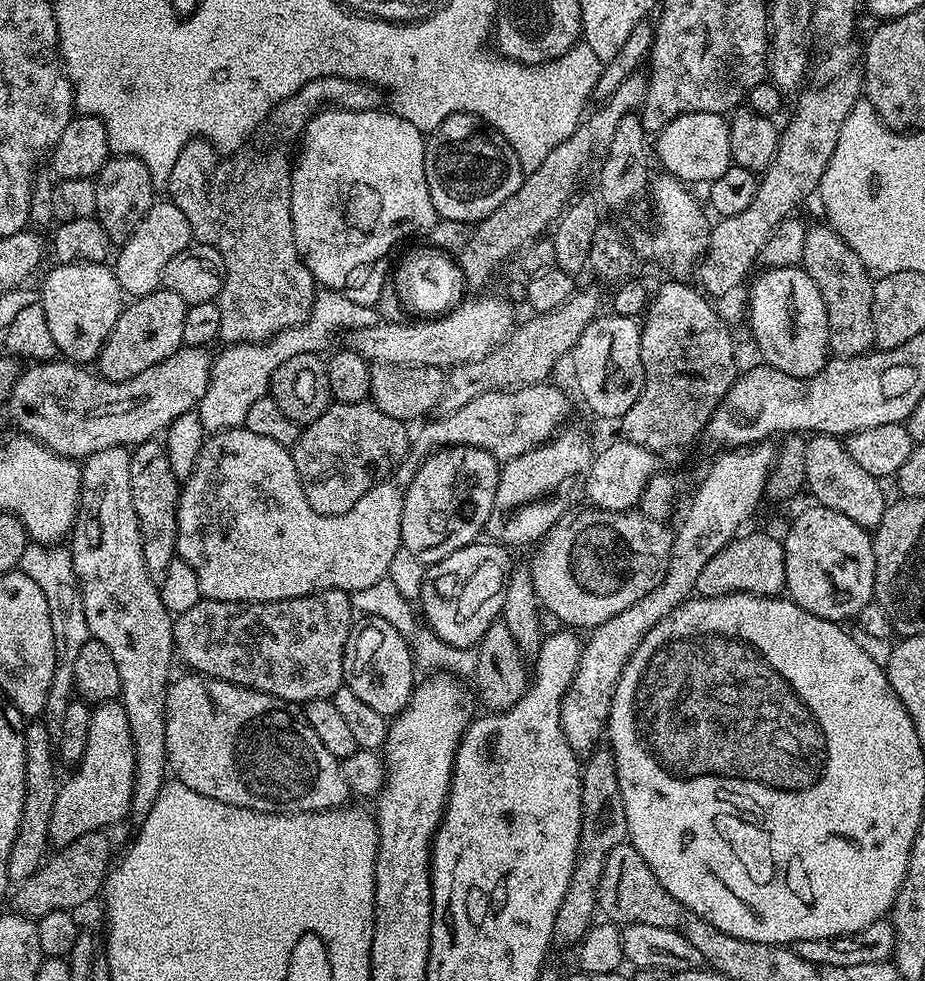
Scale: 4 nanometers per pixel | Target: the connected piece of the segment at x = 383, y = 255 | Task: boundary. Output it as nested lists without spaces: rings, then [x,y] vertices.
[[[325,108],[304,127],[304,135],[299,141],[298,155],[295,157],[294,167],[292,168],[292,221],[294,222],[294,242],[300,252],[300,259],[304,261],[304,265],[308,267],[312,277],[316,279],[317,285],[330,291],[338,291],[353,302],[373,306],[379,305],[382,288],[390,280],[390,264],[388,268],[387,256],[407,236],[414,235],[419,228],[423,231],[422,233],[428,234],[438,221],[436,207],[430,198],[430,190],[426,186],[425,143],[425,133],[418,131],[413,124],[406,122],[401,116],[388,110],[351,112],[341,108]]]

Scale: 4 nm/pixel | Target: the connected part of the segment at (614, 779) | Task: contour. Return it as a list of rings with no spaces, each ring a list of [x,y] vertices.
[[[597,746],[587,753],[580,773],[582,790],[582,830],[578,838],[578,854],[574,862],[574,874],[570,876],[570,886],[566,888],[566,898],[558,908],[558,918],[554,918],[553,945],[579,945],[598,916],[600,883],[606,870],[606,858],[614,846],[628,840],[626,806],[622,806],[622,790],[618,786],[618,770],[611,747]]]

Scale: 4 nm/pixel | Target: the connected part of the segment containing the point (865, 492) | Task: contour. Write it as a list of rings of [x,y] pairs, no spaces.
[[[813,435],[806,446],[806,488],[817,505],[821,508],[838,510],[846,514],[850,522],[874,530],[882,522],[886,507],[884,492],[880,489],[881,481],[866,474],[854,458],[850,458],[845,441],[834,436]]]

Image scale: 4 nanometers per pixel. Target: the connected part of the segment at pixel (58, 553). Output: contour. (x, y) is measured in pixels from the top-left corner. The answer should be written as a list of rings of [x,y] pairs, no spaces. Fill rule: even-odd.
[[[29,543],[28,548],[22,550],[18,568],[19,571],[26,574],[26,578],[31,578],[42,589],[42,595],[46,597],[46,606],[50,606],[50,626],[54,630],[56,669],[54,670],[54,682],[50,682],[50,694],[46,698],[42,723],[48,727],[48,733],[56,738],[60,734],[62,714],[66,714],[68,701],[74,696],[72,667],[78,658],[78,650],[82,650],[82,646],[86,646],[90,638],[86,626],[86,606],[82,606],[80,583],[74,574],[71,547]]]

